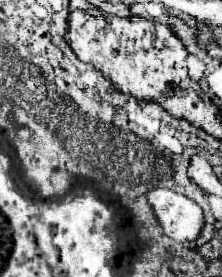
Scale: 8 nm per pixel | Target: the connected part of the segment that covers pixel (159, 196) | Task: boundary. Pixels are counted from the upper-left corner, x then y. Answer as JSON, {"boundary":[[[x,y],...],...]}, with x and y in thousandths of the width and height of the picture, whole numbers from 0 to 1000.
{"boundary":[[[680,675],[653,718],[752,856],[788,870],[869,870],[896,856],[914,762],[878,726],[734,675]]]}

